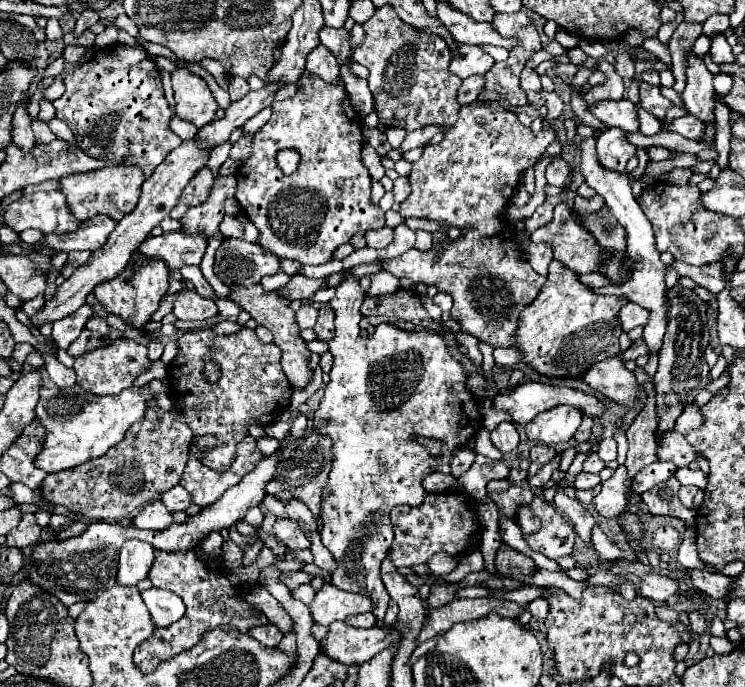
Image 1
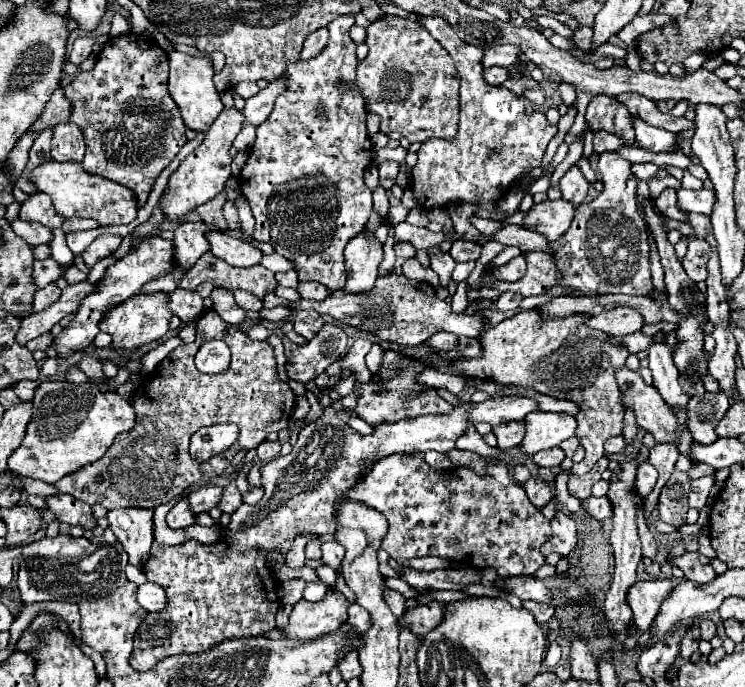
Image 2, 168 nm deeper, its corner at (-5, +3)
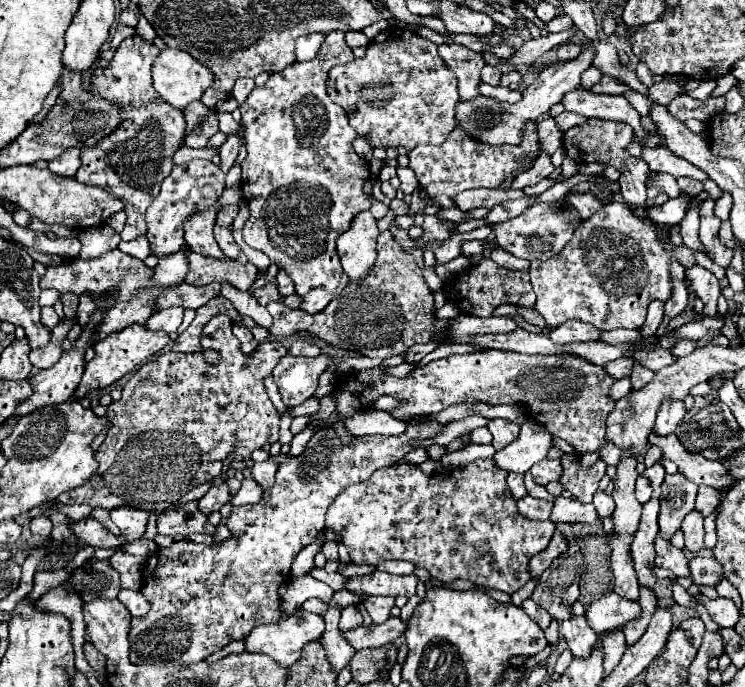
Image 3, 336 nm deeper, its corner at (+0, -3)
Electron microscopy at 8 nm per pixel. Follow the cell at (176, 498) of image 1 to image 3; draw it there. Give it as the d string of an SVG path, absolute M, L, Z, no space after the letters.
M223 482L223 484L219 484L219 486L213 486L213 488L199 500L199 508L201 508L201 512L211 514L211 512L221 510L221 506L227 504L229 500L231 500L231 496L229 496L229 486Z

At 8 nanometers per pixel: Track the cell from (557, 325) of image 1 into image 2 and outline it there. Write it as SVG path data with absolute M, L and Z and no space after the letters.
M530 308L512 318L502 320L492 330L480 336L484 346L482 358L464 358L456 364L456 370L464 376L494 378L504 384L522 384L542 394L572 400L580 406L578 438L586 450L582 462L572 464L572 474L586 474L598 458L604 456L604 442L622 434L624 408L620 402L618 386L612 370L624 366L628 348L614 344L606 332L588 328L590 314L572 314L564 318L548 318L538 310Z

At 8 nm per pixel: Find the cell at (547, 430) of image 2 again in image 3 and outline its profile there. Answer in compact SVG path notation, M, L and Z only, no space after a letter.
M527 420L521 426L521 434L517 440L507 444L503 450L495 452L493 462L505 472L521 472L531 470L533 464L541 462L549 448L553 446L553 436L541 428L535 420Z

